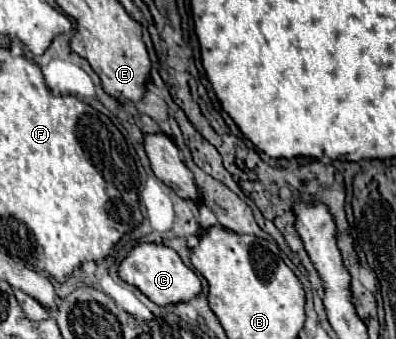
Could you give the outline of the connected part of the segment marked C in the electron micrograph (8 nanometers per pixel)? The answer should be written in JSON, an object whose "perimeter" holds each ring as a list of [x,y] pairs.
{"perimeter":[[[144,243],[144,245],[136,245],[128,257],[122,261],[120,265],[120,277],[138,287],[148,299],[152,299],[156,305],[176,305],[182,301],[190,301],[192,297],[196,297],[202,291],[202,281],[200,277],[182,263],[180,255],[166,247],[166,245],[156,245],[156,243]]]}

